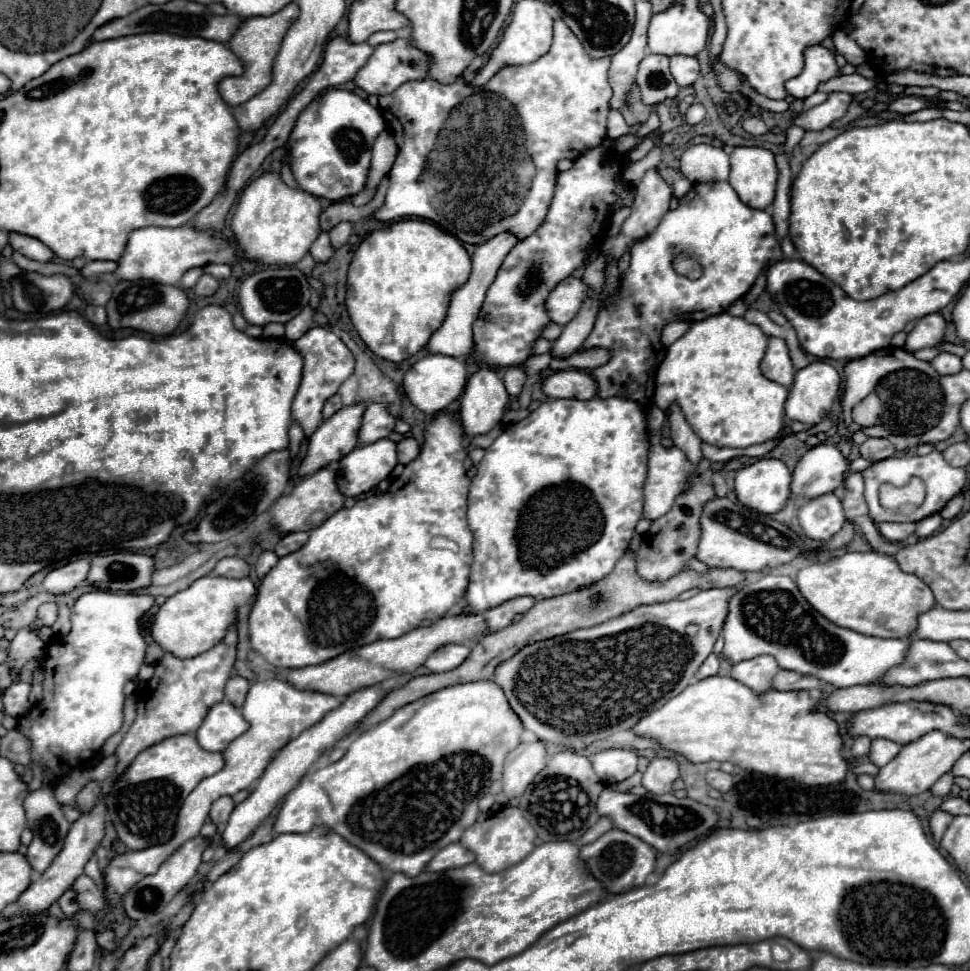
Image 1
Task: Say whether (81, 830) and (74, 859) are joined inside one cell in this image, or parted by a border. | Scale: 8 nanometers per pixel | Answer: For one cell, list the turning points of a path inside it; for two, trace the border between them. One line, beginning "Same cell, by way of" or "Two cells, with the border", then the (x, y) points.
Same cell, by way of (74, 845)

